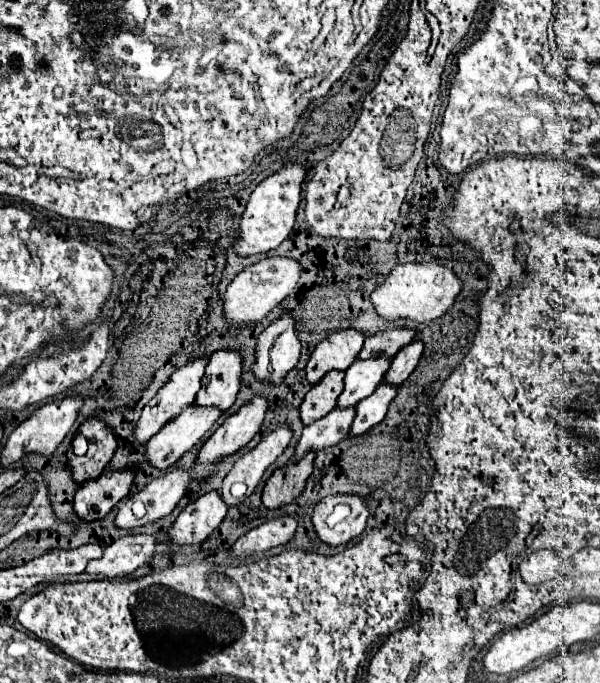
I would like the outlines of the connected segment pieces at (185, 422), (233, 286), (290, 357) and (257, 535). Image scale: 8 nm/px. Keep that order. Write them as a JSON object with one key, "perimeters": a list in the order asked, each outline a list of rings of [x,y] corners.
{"perimeters":[[[[188,404],[148,440],[146,458],[156,468],[168,468],[196,442],[200,442],[220,416],[222,412],[216,406]]],[[[270,256],[262,258],[254,266],[246,266],[236,278],[230,282],[224,296],[224,316],[228,318],[228,330],[240,324],[252,324],[266,318],[266,314],[276,308],[298,284],[302,274],[302,266],[296,258]]],[[[284,310],[260,336],[256,344],[254,372],[258,378],[280,382],[300,356],[300,338],[292,310]]],[[[296,512],[280,516],[280,518],[270,518],[262,522],[260,526],[252,528],[248,534],[240,536],[236,544],[232,546],[232,552],[234,556],[246,556],[246,554],[266,552],[274,546],[286,544],[294,536],[296,524],[298,524]]]]}

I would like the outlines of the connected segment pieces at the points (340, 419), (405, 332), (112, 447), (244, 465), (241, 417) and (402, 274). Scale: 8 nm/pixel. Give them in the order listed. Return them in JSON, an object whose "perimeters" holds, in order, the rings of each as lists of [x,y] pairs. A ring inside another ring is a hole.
{"perimeters":[[[[348,406],[348,408],[334,408],[324,418],[316,420],[314,424],[308,424],[302,432],[300,442],[296,444],[296,454],[292,462],[298,462],[302,454],[308,450],[322,450],[344,440],[350,432],[354,418],[356,418],[356,406]]],[[[392,328],[392,330],[384,330],[384,332],[378,332],[378,334],[370,334],[364,342],[364,348],[362,348],[362,354],[358,358],[372,358],[370,352],[374,354],[382,354],[382,356],[394,356],[402,346],[410,344],[416,336],[416,330],[414,328]]],[[[98,416],[88,418],[86,422],[80,424],[78,432],[82,432],[88,440],[88,450],[86,454],[68,454],[68,466],[74,474],[76,482],[86,482],[104,472],[108,462],[112,460],[116,452],[116,438],[114,430]]],[[[280,424],[276,430],[272,430],[268,436],[264,436],[256,448],[252,448],[244,456],[240,456],[224,478],[224,484],[222,484],[224,502],[228,506],[238,504],[240,498],[230,494],[230,488],[236,482],[244,482],[248,486],[246,492],[250,494],[256,488],[256,484],[260,482],[266,468],[284,452],[284,448],[288,446],[290,440],[292,440],[292,428],[288,424]]],[[[252,396],[252,400],[246,402],[238,412],[226,416],[218,430],[204,442],[198,464],[192,470],[192,478],[208,478],[214,474],[216,462],[220,458],[244,448],[260,430],[266,412],[268,400],[264,396]]],[[[408,262],[408,264],[398,264],[388,274],[384,284],[372,292],[370,298],[376,312],[386,320],[414,318],[418,322],[430,322],[434,318],[440,318],[452,308],[460,290],[462,290],[462,280],[452,268],[446,268],[440,262],[426,262],[426,264]]]]}

